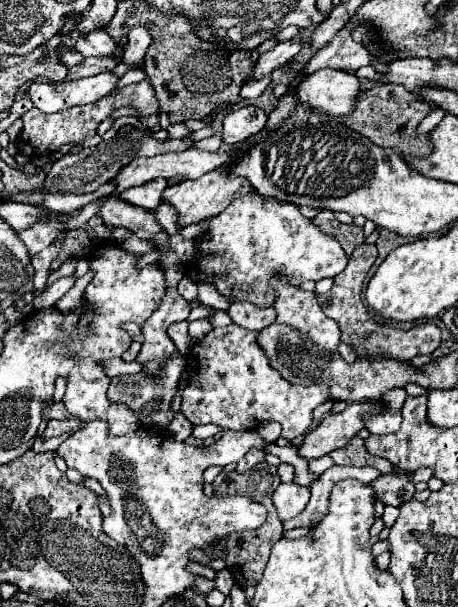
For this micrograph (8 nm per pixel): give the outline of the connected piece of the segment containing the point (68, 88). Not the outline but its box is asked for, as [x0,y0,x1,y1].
[29,72,119,114]

